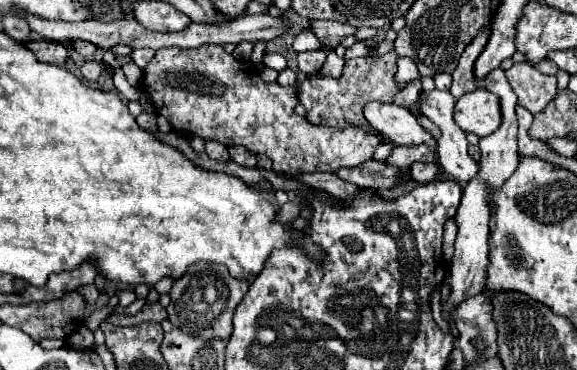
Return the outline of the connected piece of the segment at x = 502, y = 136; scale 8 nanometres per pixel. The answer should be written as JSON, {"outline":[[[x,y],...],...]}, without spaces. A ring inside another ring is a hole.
{"outline":[[[501,68],[493,70],[491,74],[487,74],[485,80],[481,82],[481,86],[501,98],[503,124],[493,134],[481,138],[481,142],[479,142],[479,148],[481,148],[479,172],[463,188],[463,200],[461,200],[459,210],[455,214],[455,222],[457,222],[459,232],[457,232],[455,254],[451,258],[449,276],[447,276],[447,282],[451,286],[451,296],[449,296],[449,302],[443,306],[443,314],[451,314],[453,308],[459,302],[463,302],[469,296],[475,296],[475,294],[483,292],[485,278],[487,278],[487,264],[489,264],[487,240],[489,240],[489,218],[491,218],[491,194],[495,190],[499,190],[499,186],[503,186],[503,182],[515,172],[515,168],[519,164],[519,152],[517,152],[517,122],[515,122],[517,98],[515,98],[515,92],[511,90],[511,86],[509,86],[509,82],[505,78],[505,72]]]}

